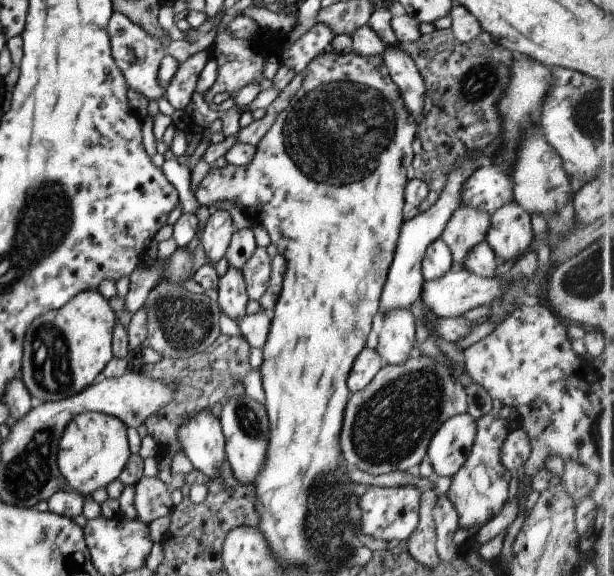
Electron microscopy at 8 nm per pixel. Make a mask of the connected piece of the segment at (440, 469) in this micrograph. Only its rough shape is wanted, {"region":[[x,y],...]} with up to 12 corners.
{"region":[[476,419],[446,420],[427,448],[435,475],[464,466]]}

